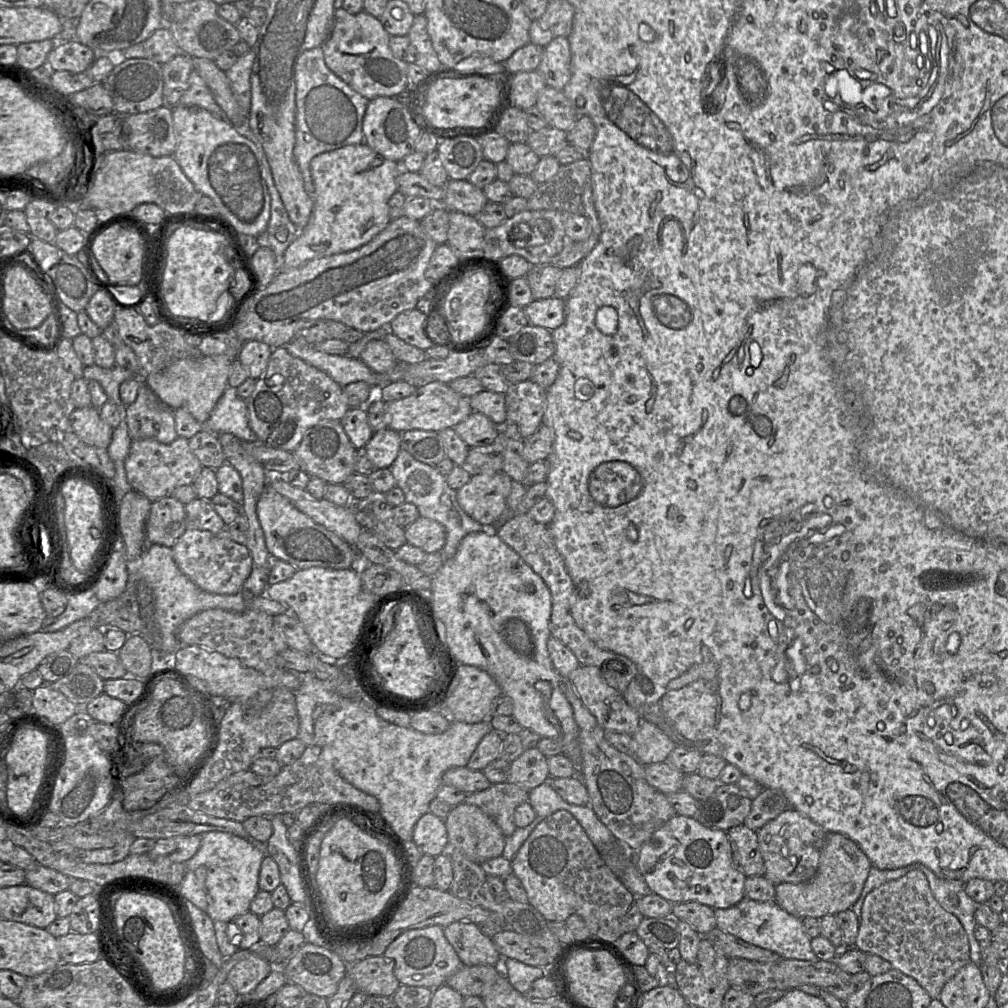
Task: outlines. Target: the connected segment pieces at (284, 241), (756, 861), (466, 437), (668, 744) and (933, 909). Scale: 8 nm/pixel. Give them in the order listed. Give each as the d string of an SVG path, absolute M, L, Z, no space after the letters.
M262 155L261 172L266 182L271 201L270 218L267 229L263 238L258 239L262 239L263 244L267 245L274 254L281 259L287 247L297 237L298 232L295 225L289 219L280 194L275 186L271 169L265 155Z
M744 824L726 831L735 848L735 862L746 877L764 876L764 860L761 854L757 831Z
M472 411L453 429L468 447L479 447L492 444L499 434L500 427L486 415Z
M642 720L632 735L634 757L644 766L665 762L676 747L672 739L655 724Z
M919 869L868 893L862 905L854 947L883 958L893 969L914 978L932 999L938 999L946 982L970 962L965 929L955 915L940 906Z

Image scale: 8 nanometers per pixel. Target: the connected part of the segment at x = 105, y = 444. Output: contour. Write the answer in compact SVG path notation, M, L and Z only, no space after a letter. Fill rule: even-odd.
M94 406L75 408L69 416L69 430L85 443L108 449L114 429L100 416Z

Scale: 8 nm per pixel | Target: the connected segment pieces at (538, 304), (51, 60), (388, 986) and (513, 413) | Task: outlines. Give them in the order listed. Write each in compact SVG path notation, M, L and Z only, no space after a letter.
M557 297L533 300L525 307L528 324L544 327L549 331L560 327L565 320L565 300Z
M55 40L55 48L48 54L47 61L52 71L82 73L95 61L94 50L77 40Z
M384 955L370 956L354 964L348 965L348 975L351 976L356 985L356 992L371 994L375 996L392 997L401 983L394 974L392 963Z
M532 380L510 384L505 395L507 423L515 424L520 439L533 435L542 424L546 390Z

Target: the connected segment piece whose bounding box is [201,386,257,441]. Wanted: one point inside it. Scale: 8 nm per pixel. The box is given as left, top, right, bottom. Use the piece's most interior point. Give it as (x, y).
(230, 415)

